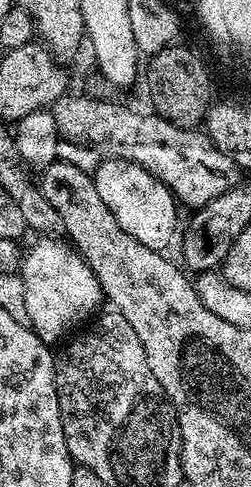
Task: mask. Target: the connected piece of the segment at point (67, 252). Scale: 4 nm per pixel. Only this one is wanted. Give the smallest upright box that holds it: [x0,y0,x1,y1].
[19,235,103,343]

